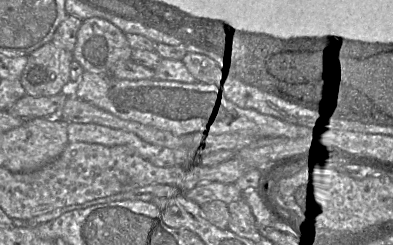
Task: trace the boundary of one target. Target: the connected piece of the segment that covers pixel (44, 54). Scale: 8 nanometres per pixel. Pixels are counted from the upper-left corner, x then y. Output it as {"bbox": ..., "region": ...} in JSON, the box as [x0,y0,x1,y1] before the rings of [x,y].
{"bbox":[19,41,72,97],"region":[[[51,41],[27,57],[27,63],[19,77],[26,95],[43,97],[66,92],[72,52]]]}

